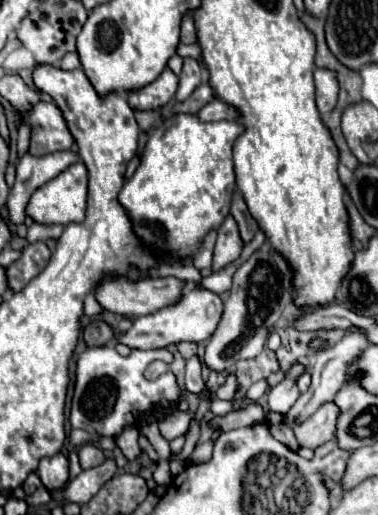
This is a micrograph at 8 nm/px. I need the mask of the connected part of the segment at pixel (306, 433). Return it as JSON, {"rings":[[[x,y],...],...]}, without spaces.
{"rings":[[[326,402],[312,416],[308,416],[304,422],[297,423],[294,420],[289,423],[289,426],[296,432],[300,446],[314,450],[320,444],[334,438],[338,416],[340,416],[340,408],[334,402]]]}

